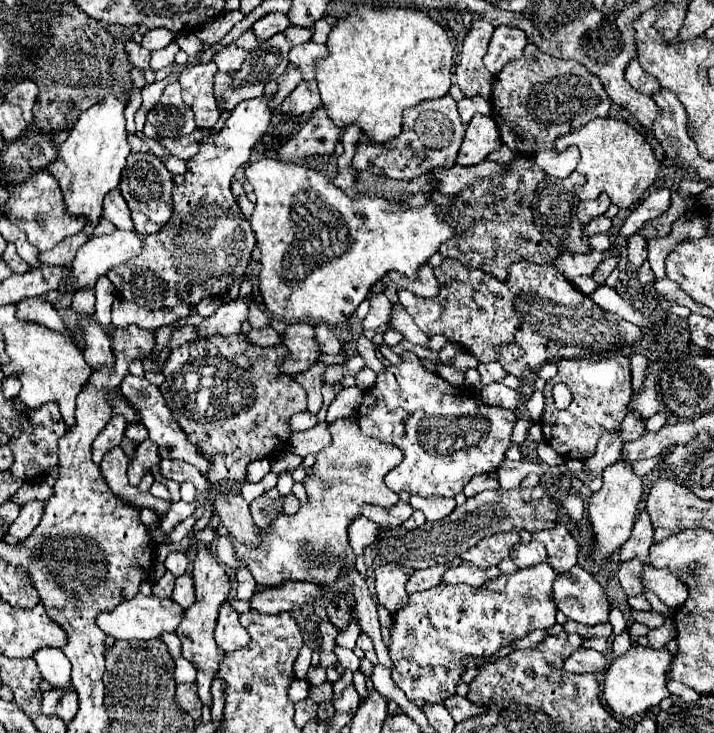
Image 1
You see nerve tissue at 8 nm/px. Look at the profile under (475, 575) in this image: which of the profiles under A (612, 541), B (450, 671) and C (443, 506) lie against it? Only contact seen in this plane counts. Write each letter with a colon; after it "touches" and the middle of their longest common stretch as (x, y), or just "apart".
A: apart
B: touches (470, 584)
C: apart

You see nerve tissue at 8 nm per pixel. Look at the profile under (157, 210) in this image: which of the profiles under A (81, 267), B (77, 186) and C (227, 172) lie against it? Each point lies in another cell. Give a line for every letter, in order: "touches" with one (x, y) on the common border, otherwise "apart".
A: touches (138, 232)
B: touches (122, 169)
C: touches (170, 215)

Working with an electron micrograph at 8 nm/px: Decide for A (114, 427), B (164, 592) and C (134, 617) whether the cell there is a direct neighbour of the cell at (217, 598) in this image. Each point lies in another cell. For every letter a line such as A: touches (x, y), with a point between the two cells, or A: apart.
A: apart
B: apart
C: touches (180, 621)

